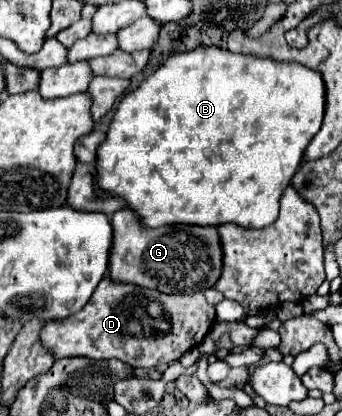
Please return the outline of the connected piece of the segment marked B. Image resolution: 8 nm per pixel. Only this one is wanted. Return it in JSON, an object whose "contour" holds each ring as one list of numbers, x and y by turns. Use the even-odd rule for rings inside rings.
{"contour":[[196,47,194,51,186,51,180,55,172,55,166,63,154,71,138,89,124,95,120,105,114,111,104,143,100,143,96,151,96,183,98,187,126,201,126,207,136,213,138,221,146,229,164,227,164,225,224,225,234,223,246,229,264,229,272,225,278,217,278,199,282,191,290,185,296,169,302,163,304,149,312,141,312,137,320,131,324,117,324,81,320,73,312,69,304,69,302,65,280,65,278,61,264,61,256,57,240,57,236,53,218,49,218,47]]}

